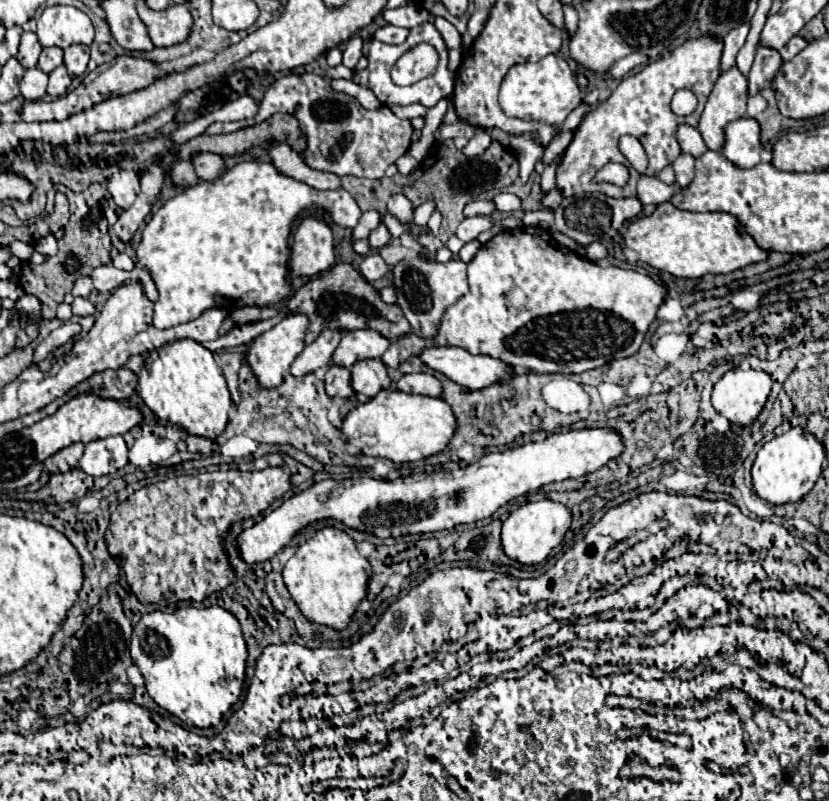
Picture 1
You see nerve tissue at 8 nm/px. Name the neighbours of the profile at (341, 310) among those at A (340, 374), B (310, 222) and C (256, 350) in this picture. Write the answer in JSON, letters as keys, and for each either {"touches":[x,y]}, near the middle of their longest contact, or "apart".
{"A":"apart","B":{"touches":[322,272]},"C":{"touches":[308,321]}}

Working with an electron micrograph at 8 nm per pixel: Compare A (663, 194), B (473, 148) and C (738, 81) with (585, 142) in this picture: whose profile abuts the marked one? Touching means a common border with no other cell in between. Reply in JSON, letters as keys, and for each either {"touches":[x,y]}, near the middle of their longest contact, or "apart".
{"A":{"touches":[636,185]},"B":"apart","C":{"touches":[707,99]}}

